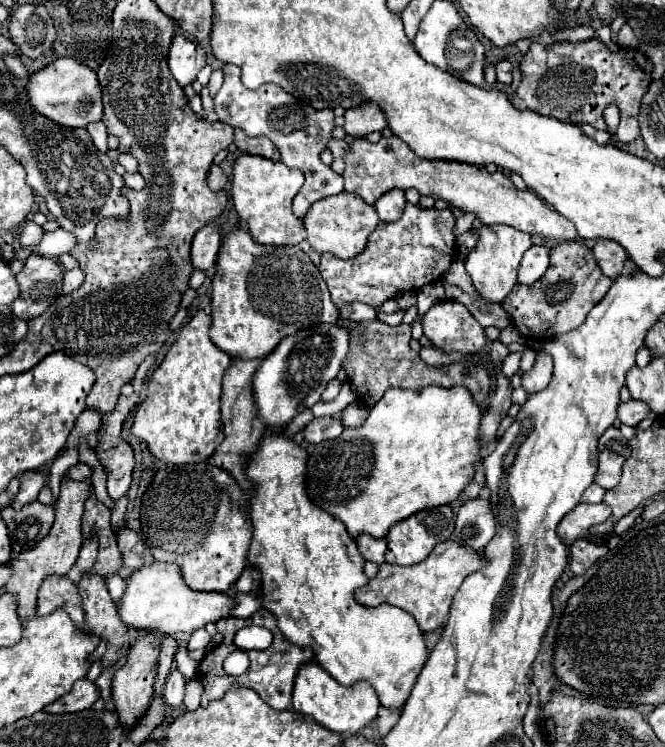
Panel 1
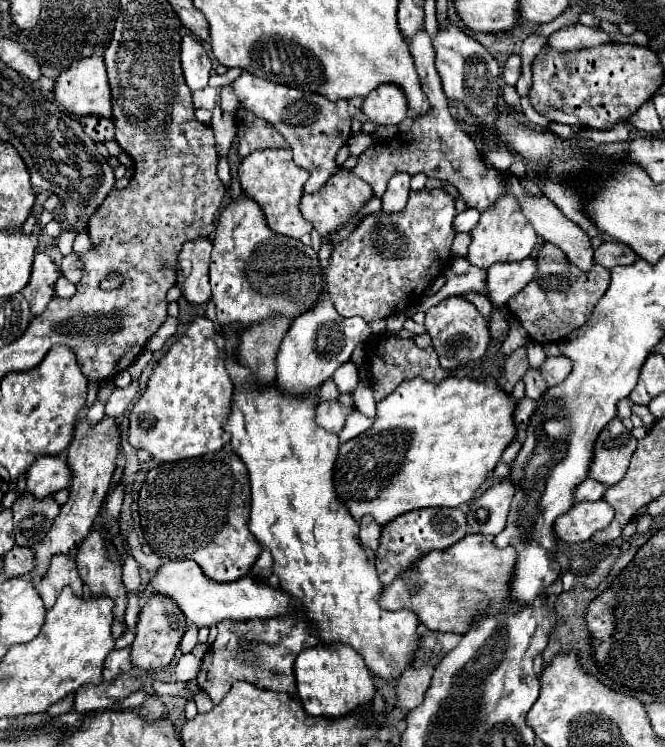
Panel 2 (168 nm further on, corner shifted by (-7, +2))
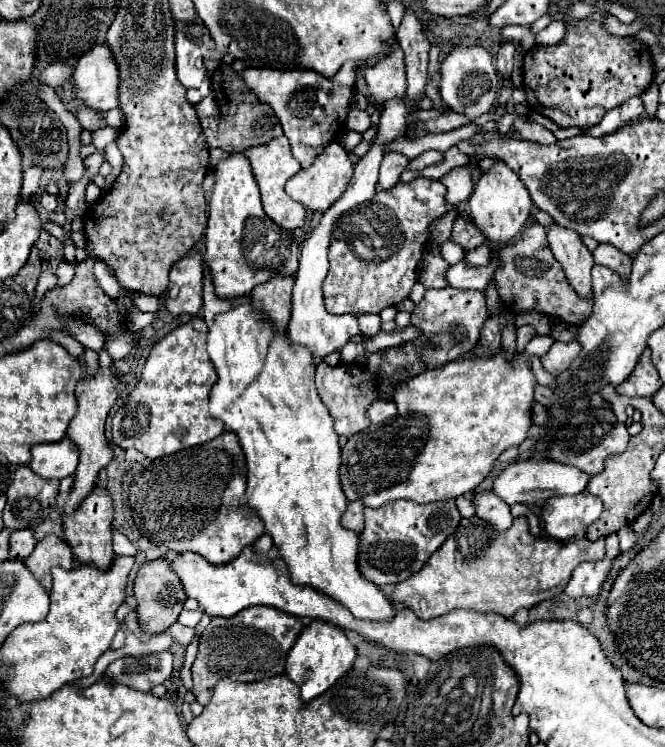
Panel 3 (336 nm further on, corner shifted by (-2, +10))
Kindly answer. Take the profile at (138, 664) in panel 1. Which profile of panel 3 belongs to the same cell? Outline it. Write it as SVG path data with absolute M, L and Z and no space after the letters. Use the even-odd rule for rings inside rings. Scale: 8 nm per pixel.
M166 558L146 562L138 570L138 576L136 576L136 582L134 582L134 596L138 600L138 606L136 606L138 624L148 636L166 632L178 620L178 614L184 610L184 602L186 602L184 588L180 584L178 576L172 572L170 562Z

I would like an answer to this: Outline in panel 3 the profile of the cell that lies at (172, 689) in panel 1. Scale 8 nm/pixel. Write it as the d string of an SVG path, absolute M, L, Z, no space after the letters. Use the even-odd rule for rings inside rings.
M180 622L172 624L172 628L170 628L168 632L170 632L170 636L174 638L174 642L178 642L178 644L184 646L184 648L194 640L194 628L186 628L186 626L182 626Z

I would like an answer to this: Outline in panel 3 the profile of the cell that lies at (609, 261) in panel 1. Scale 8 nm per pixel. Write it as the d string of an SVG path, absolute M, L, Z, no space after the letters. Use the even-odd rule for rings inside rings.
M598 244L598 248L592 252L596 264L604 264L612 270L616 270L622 278L628 278L632 268L632 256L620 252L618 248L612 248L612 244Z

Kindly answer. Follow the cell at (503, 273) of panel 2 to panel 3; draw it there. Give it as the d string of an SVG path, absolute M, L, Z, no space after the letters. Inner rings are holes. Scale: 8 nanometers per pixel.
M492 258L488 266L478 266L478 268L466 262L458 262L450 266L450 270L446 272L446 280L450 280L452 288L486 292L486 288L494 282L498 268L500 268L500 258Z

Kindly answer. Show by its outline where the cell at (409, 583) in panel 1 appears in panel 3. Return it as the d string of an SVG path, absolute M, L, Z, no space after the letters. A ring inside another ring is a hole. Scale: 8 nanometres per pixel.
M478 516L462 518L456 532L428 558L422 570L394 586L390 602L410 608L422 620L432 620L452 610L494 612L512 618L520 608L530 608L562 594L578 564L602 560L604 554L604 538L596 542L576 538L564 544L554 538L536 538L528 532L524 516L514 518L514 524L498 534Z

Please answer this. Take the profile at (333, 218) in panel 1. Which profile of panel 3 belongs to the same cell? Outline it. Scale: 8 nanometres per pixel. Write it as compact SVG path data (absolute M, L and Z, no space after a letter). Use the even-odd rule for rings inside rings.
M330 142L330 146L324 148L324 152L314 160L312 168L302 170L292 180L288 180L286 192L292 200L300 202L304 208L308 208L312 212L324 212L342 196L352 174L354 174L354 164L350 162L348 152L338 142Z

